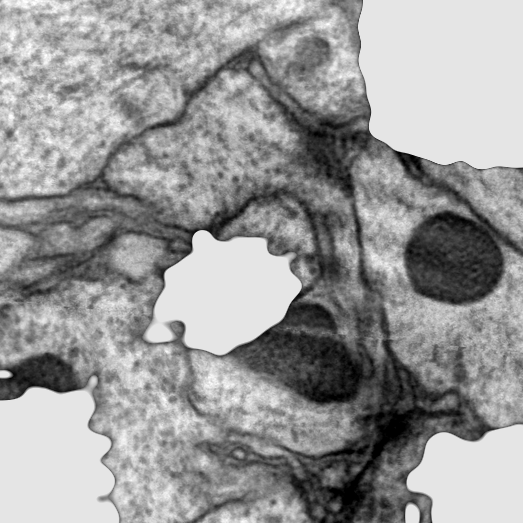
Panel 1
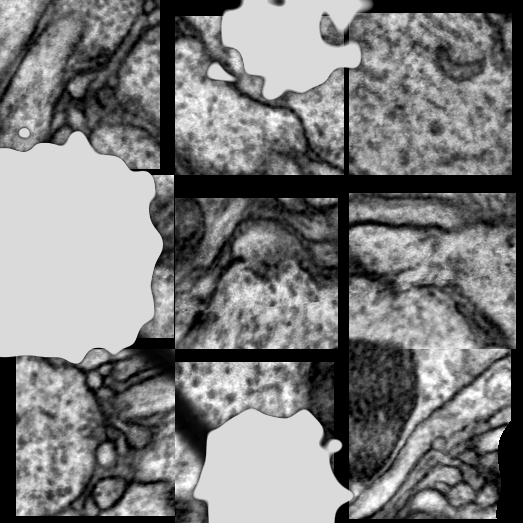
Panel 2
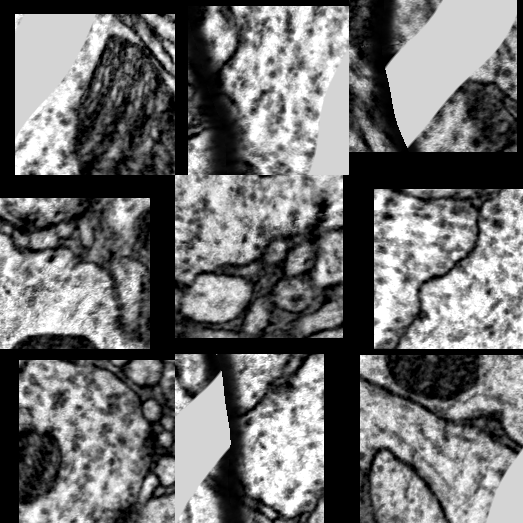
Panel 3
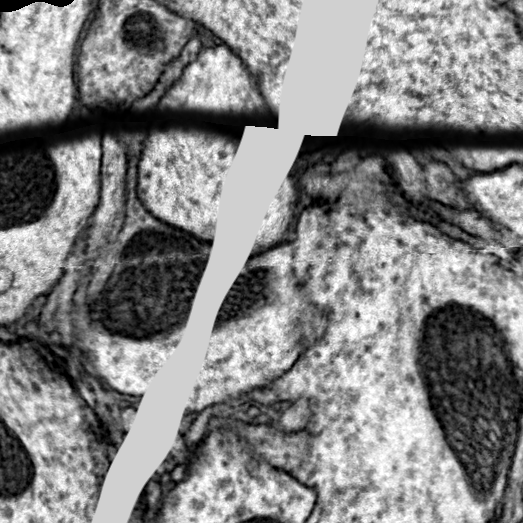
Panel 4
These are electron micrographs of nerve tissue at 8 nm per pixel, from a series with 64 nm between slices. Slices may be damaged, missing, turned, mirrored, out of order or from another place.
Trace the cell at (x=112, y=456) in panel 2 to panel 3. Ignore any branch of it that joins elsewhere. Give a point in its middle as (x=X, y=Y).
(x=152, y=411)

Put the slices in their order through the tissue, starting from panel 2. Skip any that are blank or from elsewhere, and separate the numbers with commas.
2, 3, 1, 4

